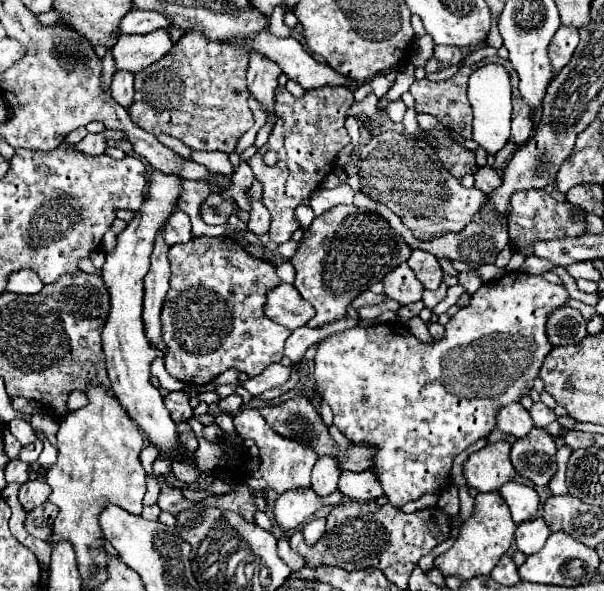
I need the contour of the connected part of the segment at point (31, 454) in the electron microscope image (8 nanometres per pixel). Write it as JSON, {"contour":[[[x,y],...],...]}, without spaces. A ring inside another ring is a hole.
{"contour":[[[37,439],[35,443],[31,443],[31,445],[25,445],[25,447],[21,449],[21,453],[19,453],[19,459],[21,459],[21,461],[25,461],[25,463],[35,463],[42,450],[43,443]]]}

